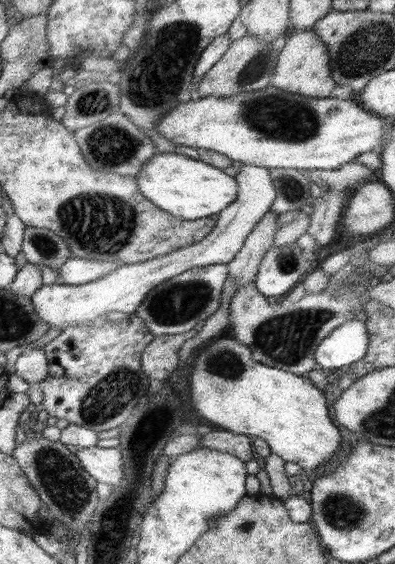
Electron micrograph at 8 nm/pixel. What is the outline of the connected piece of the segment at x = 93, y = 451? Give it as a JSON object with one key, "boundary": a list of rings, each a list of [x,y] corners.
{"boundary":[[[118,447],[80,448],[74,452],[81,468],[96,482],[104,482],[110,487],[118,486],[123,480],[122,454]]]}

